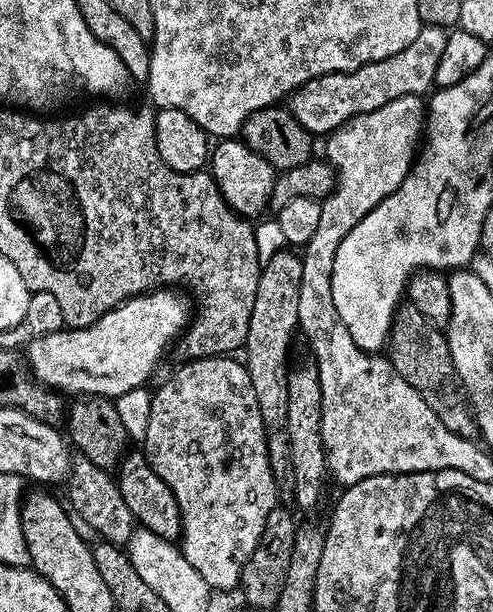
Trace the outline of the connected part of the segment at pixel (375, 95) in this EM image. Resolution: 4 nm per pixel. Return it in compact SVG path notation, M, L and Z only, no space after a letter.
M422 25L419 36L415 36L415 40L407 44L407 48L395 52L395 56L387 56L387 60L375 60L354 70L331 72L305 82L289 95L287 109L291 112L291 116L295 116L295 120L299 120L299 124L303 124L303 128L309 130L310 134L328 136L333 131L342 129L352 118L367 112L375 112L375 108L383 108L383 104L391 104L391 100L399 100L399 96L428 95L434 89L435 71L439 69L439 60L443 56L443 48L447 48L448 39L446 27Z

